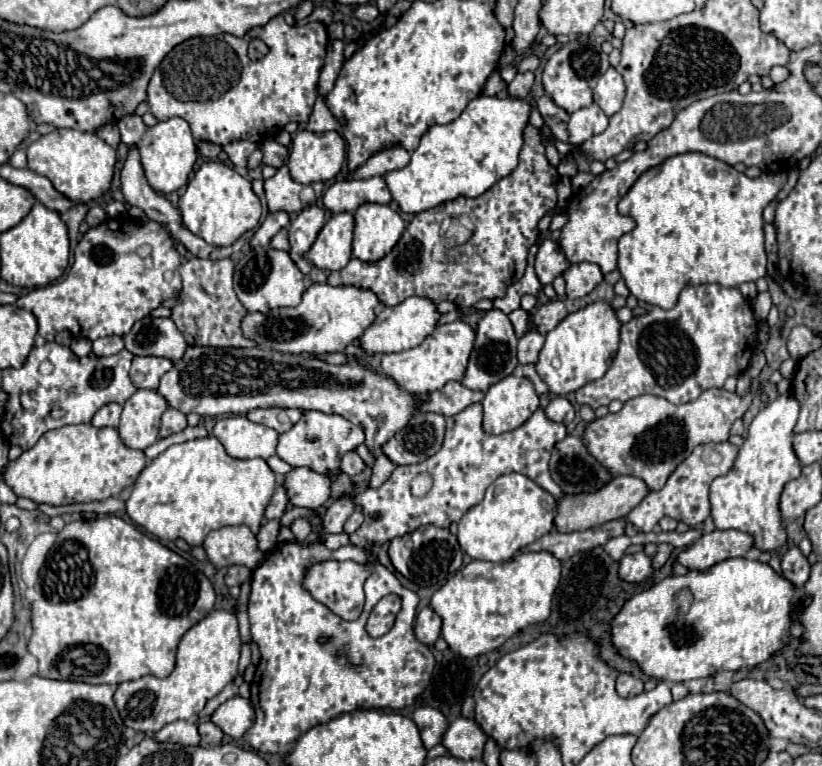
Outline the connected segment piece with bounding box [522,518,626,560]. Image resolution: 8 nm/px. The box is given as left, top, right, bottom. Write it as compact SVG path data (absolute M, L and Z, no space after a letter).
M620 518L620 520L612 520L612 522L606 522L602 526L594 526L588 530L576 530L576 532L552 530L546 536L542 536L540 540L536 540L534 544L526 546L522 552L546 550L546 552L554 554L558 560L568 560L578 552L592 550L596 546L606 544L606 540L612 536L624 534L624 526L626 526L626 520Z

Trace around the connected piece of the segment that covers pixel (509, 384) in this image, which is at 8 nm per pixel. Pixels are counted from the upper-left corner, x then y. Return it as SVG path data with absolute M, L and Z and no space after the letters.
M512 374L488 388L482 406L484 432L504 434L520 428L540 408L540 400L528 378Z

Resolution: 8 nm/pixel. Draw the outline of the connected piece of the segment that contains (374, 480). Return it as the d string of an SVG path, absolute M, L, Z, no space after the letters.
M380 454L380 456L376 458L376 464L372 466L370 484L384 484L384 482L390 478L392 472L394 472L394 464L392 464L384 454Z

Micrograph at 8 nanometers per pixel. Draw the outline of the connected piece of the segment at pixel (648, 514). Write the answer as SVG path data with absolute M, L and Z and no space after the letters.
M720 442L720 444L702 444L698 446L678 468L676 472L668 478L666 486L658 492L650 492L628 516L626 520L638 528L638 532L652 532L652 528L664 518L670 516L674 520L682 520L688 526L702 524L710 516L710 500L708 500L708 488L714 478L724 476L730 472L738 456L738 446L730 442Z

